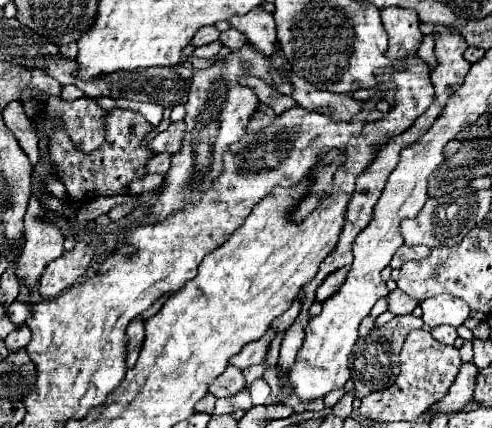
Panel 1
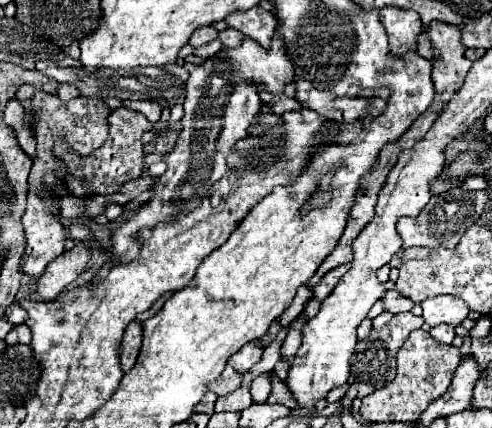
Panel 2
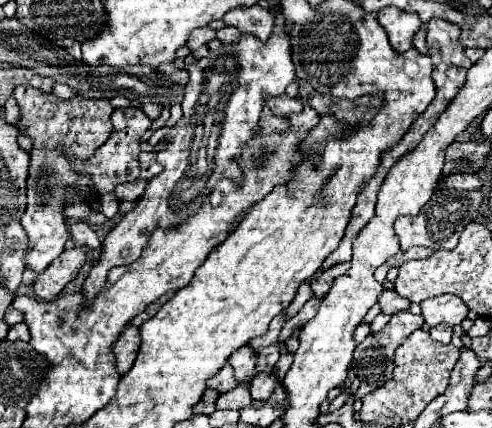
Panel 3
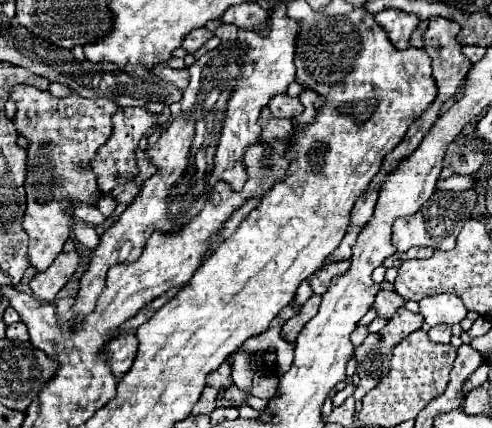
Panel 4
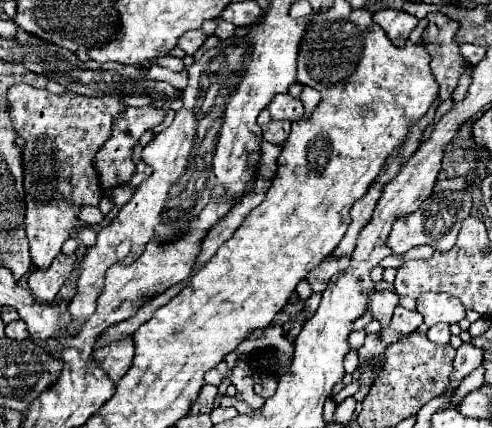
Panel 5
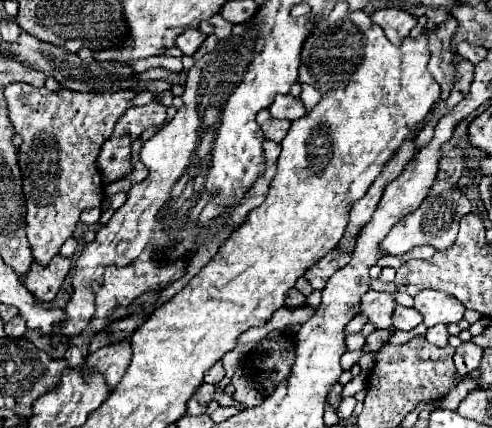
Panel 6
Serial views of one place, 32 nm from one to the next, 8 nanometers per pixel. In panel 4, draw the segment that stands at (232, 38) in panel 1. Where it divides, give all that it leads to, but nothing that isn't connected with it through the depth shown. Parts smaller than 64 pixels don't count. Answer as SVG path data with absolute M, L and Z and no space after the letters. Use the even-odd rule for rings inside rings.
M222 24L214 34L216 34L222 42L226 42L226 40L236 40L236 36L238 36L238 28L232 26L232 24Z

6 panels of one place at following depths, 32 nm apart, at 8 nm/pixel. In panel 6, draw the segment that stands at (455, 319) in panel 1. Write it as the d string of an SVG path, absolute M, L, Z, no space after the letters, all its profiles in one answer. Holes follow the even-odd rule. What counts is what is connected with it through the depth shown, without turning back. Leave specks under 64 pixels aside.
M422 290L414 298L414 308L424 316L424 324L428 328L436 324L452 324L460 322L464 318L464 306L454 298L444 292L436 290Z

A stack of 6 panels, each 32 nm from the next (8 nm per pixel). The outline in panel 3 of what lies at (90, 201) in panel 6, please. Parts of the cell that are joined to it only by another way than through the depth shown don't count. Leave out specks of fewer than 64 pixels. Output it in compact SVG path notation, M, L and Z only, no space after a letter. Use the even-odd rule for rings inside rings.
M28 84L18 86L14 90L14 98L22 110L18 126L34 140L28 174L28 206L22 216L22 226L28 234L28 252L24 256L24 264L28 270L42 274L48 264L62 254L68 240L68 224L62 214L64 196L78 194L82 198L92 198L92 178L72 172L70 160L90 158L108 140L112 132L110 114L114 108L108 100L86 100L80 96L60 100Z

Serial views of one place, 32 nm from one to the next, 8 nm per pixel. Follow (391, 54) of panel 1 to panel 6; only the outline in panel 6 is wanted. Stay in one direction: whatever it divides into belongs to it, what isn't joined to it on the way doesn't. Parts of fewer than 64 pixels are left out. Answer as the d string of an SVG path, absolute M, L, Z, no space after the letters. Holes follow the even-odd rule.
M382 8L382 10L376 10L372 14L372 20L386 32L386 38L400 46L402 40L410 34L410 30L416 26L416 16L412 16L410 12L406 10L400 10L400 8Z

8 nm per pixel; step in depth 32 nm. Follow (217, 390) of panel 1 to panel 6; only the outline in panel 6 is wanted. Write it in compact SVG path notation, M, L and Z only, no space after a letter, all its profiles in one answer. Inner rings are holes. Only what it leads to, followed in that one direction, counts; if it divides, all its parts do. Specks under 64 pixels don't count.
M216 362L216 364L206 372L204 382L208 382L208 384L218 384L222 378L224 378L224 366L222 366L222 362Z

